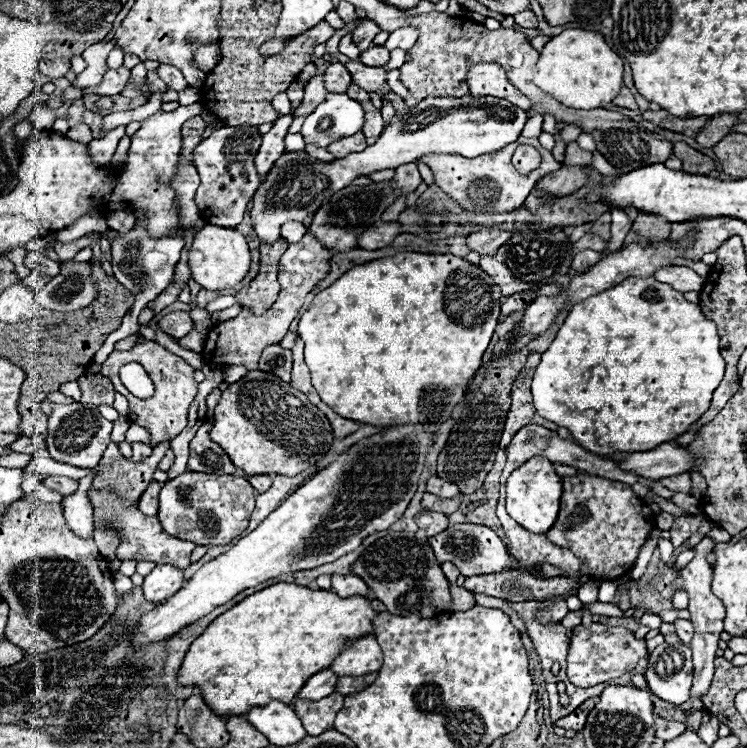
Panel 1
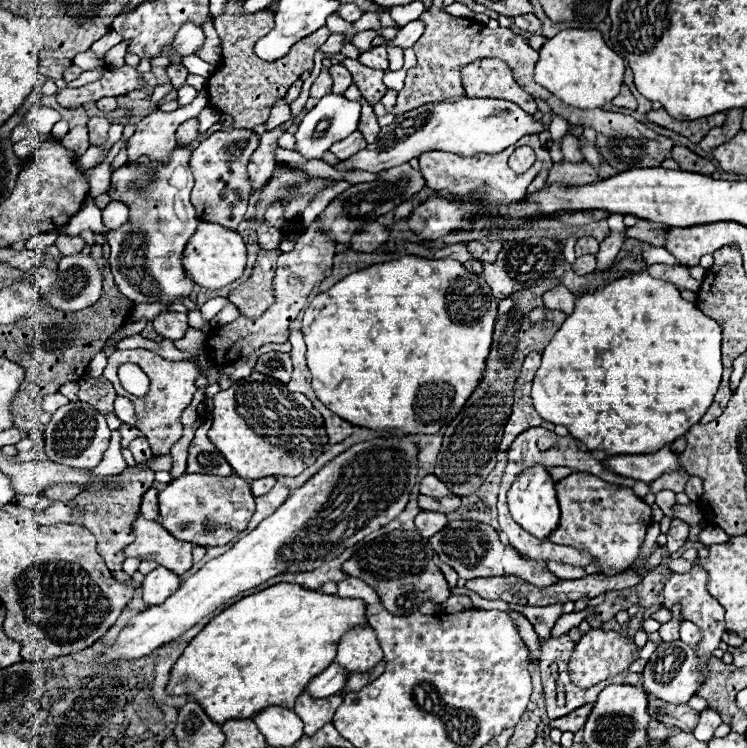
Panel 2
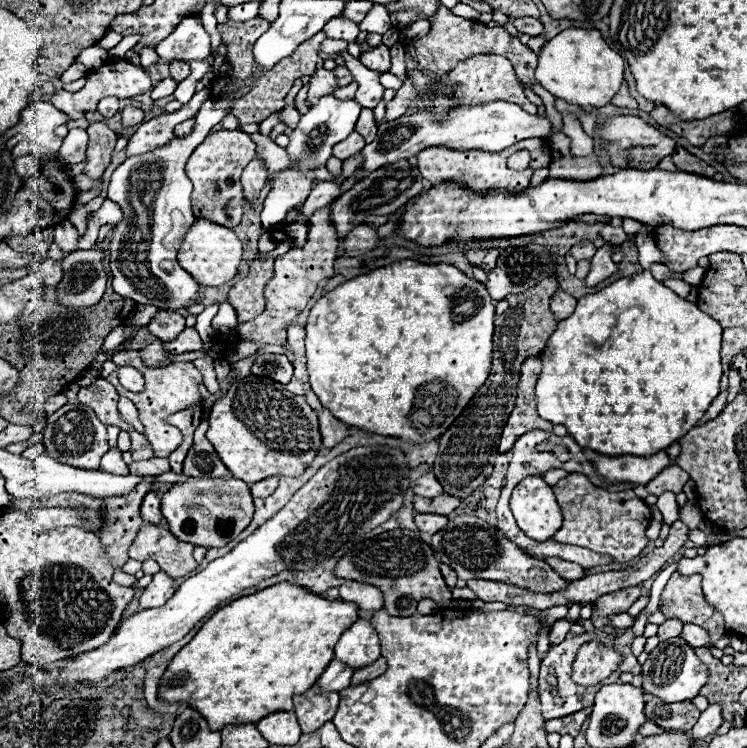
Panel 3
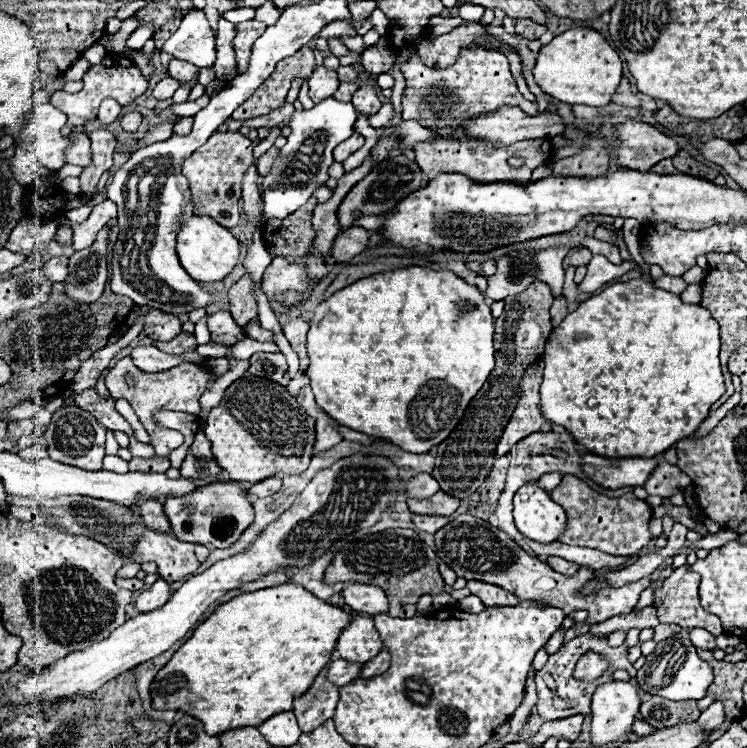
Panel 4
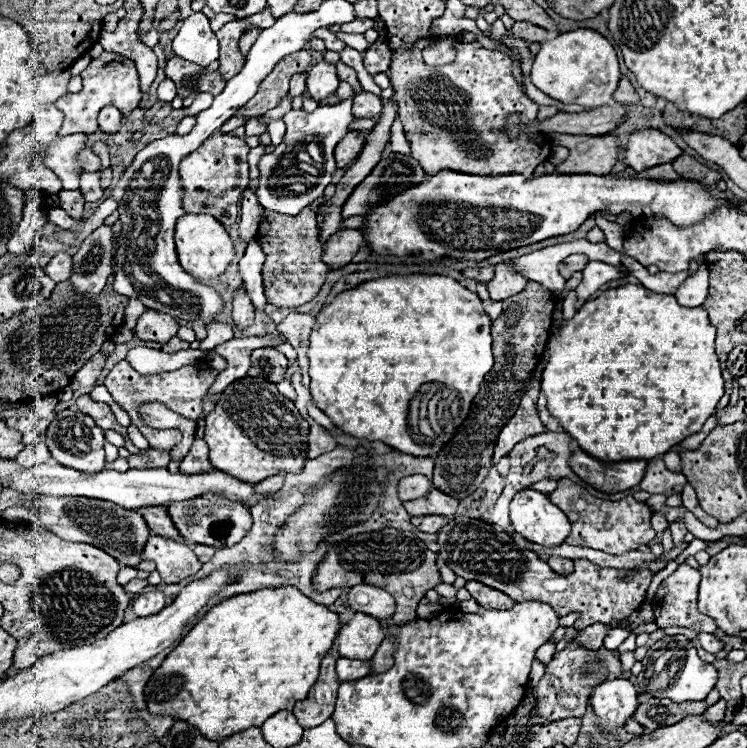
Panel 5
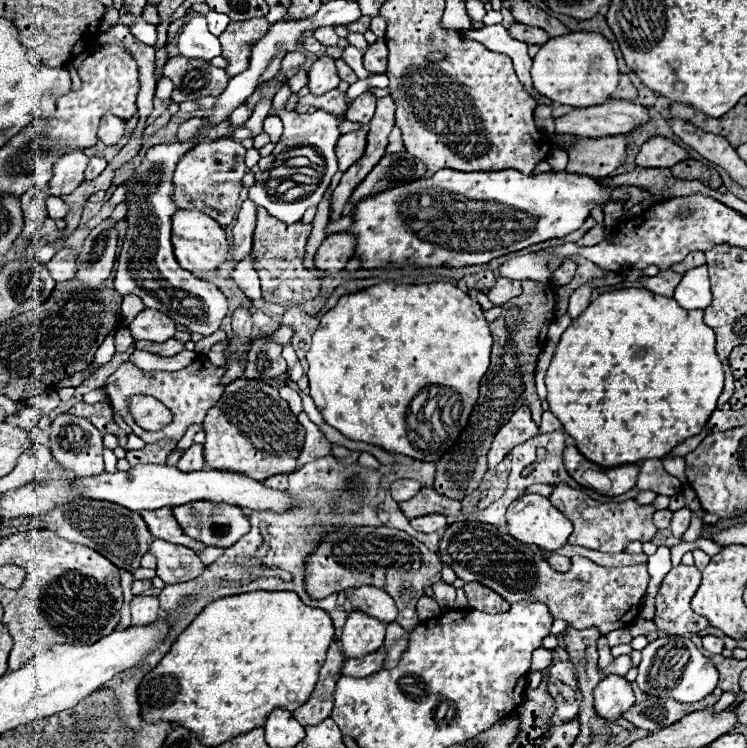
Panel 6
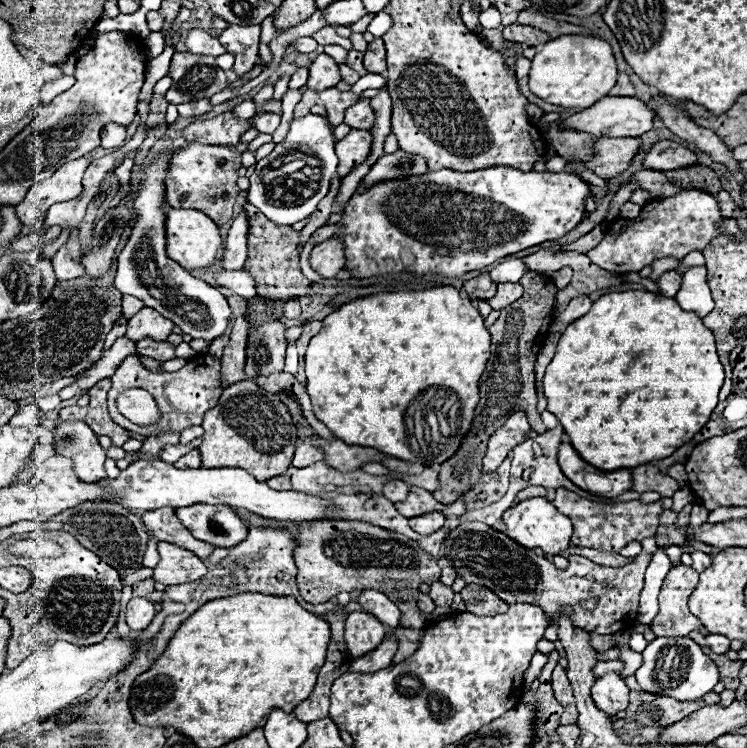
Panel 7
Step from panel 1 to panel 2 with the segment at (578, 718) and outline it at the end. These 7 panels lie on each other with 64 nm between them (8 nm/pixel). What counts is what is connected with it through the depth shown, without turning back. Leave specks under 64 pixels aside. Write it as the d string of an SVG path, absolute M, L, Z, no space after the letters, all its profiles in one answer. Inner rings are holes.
M586 704L586 706L578 708L578 712L572 712L568 716L562 716L558 720L550 720L550 728L558 728L562 732L578 732L586 724L592 706L594 704Z

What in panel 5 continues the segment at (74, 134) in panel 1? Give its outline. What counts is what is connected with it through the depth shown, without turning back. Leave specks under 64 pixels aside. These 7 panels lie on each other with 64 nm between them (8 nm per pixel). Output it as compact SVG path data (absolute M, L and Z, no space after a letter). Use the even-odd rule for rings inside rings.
M84 148L84 150L80 152L80 160L82 160L82 166L84 166L86 172L98 172L98 170L102 168L100 158L98 158L94 152L90 152L88 148Z

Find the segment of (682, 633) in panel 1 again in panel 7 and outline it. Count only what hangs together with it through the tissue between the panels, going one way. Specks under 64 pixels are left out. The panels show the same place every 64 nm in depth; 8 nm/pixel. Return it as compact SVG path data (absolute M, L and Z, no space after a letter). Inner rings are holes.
M708 634L706 636L706 642L708 642L708 646L716 654L726 654L730 650L730 640L726 636L720 636L720 634Z

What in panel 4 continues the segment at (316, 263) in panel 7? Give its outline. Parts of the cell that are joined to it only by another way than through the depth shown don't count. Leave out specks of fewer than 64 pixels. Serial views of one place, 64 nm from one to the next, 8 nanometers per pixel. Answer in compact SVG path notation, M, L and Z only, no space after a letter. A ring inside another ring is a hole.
M348 228L342 230L332 244L332 258L336 264L344 264L358 256L368 244L368 230L364 228Z

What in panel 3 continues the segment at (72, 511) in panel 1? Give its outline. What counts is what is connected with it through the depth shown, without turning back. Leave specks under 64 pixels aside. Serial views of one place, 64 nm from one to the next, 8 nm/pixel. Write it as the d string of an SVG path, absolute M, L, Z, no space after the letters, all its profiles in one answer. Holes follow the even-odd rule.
M108 450L108 452L102 456L100 470L104 470L104 472L114 472L114 474L122 474L122 472L128 472L128 464L122 460L120 450Z

